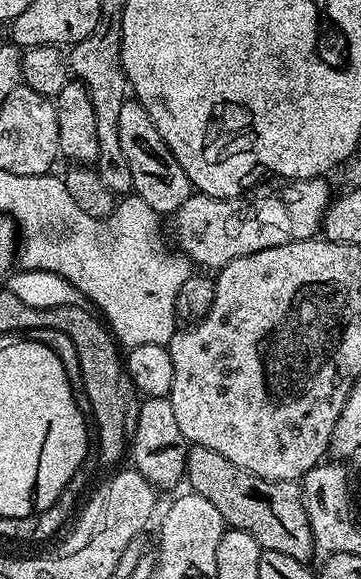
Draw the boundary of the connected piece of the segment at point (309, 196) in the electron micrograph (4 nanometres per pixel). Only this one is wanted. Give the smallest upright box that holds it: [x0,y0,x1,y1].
[172,178,332,270]

